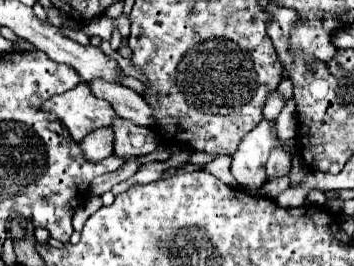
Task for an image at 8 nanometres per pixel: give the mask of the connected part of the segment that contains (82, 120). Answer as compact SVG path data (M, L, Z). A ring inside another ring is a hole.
M79 82L65 94L49 98L41 110L55 114L71 132L75 142L81 142L89 132L101 126L111 126L115 120L115 110L111 110L111 104L107 100L95 98L85 82Z

